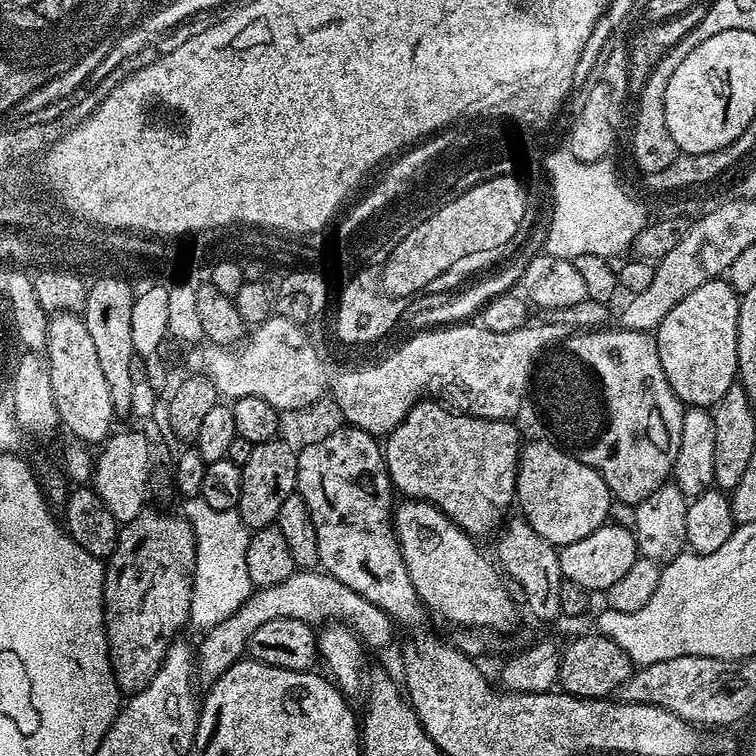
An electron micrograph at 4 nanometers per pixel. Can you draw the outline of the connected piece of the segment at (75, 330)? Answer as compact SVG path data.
M62 312L47 321L46 367L50 374L50 386L54 386L54 402L58 406L61 425L73 432L77 441L88 446L96 446L108 439L113 431L114 413L110 406L110 390L106 387L106 378L102 375L102 365L98 363L98 353L94 351L94 341L90 338L90 330L86 330L83 319L79 315Z

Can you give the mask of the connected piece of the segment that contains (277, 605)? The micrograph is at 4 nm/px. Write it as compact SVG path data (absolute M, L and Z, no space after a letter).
M297 570L292 573L290 578L286 578L286 582L256 588L251 598L237 612L230 614L230 618L226 618L226 622L218 622L218 626L208 629L199 637L201 638L200 645L197 643L194 648L199 683L201 680L204 686L215 684L222 673L230 670L230 666L237 664L245 655L250 642L250 634L254 634L254 630L258 630L258 626L264 625L265 622L274 622L274 618L294 618L313 626L327 626L331 623L343 624L344 627L352 629L369 649L386 647L392 640L392 632L394 633L392 619L384 611L371 604L366 598L362 598L362 594L350 590L350 586L338 582L338 578L328 575L323 570Z

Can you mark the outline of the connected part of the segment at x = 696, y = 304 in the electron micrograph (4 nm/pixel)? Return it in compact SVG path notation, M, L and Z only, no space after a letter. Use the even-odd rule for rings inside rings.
M717 278L707 280L698 290L686 294L678 306L662 318L662 322L656 327L654 339L658 346L658 358L662 358L662 370L666 374L666 382L674 390L674 394L681 404L693 408L711 409L712 405L730 390L732 384L737 383L738 373L738 314L740 313L740 296L728 284L727 279Z

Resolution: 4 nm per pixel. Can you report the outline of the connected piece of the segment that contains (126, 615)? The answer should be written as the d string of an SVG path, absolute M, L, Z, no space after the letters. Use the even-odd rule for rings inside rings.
M131 522L121 527L114 554L108 557L104 569L104 633L108 636L108 657L112 663L112 673L116 679L116 687L125 693L141 692L158 674L162 662L166 658L166 650L172 645L173 640L181 635L180 632L189 623L192 575L196 565L196 540L140 540L140 524Z

